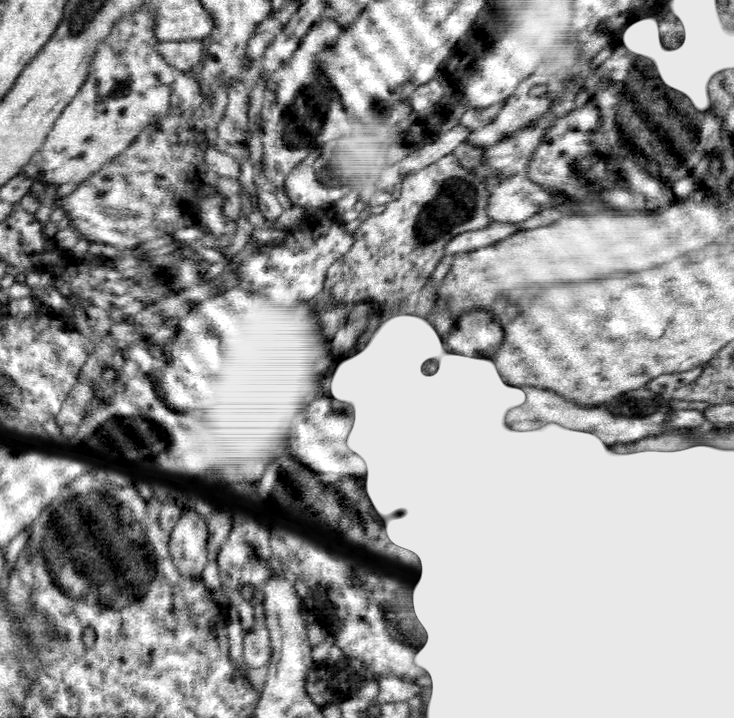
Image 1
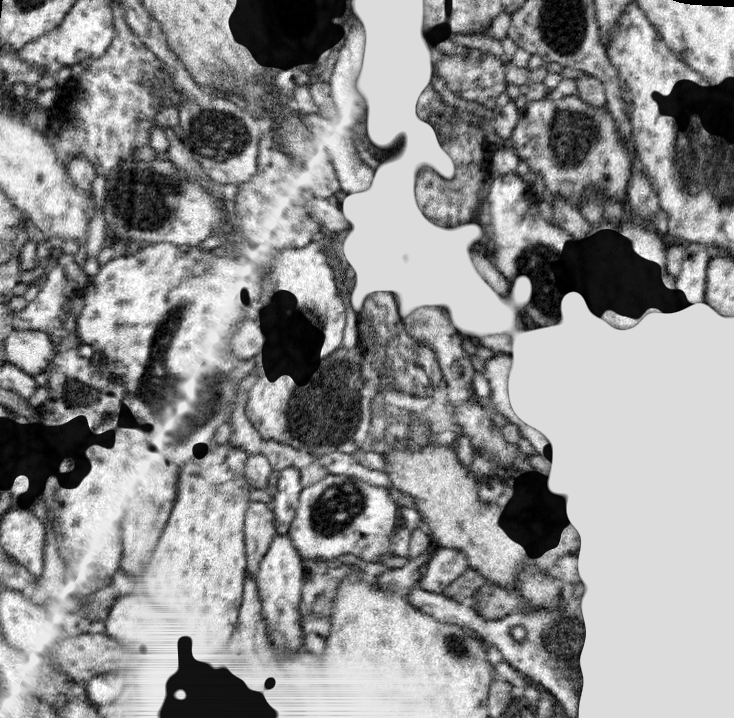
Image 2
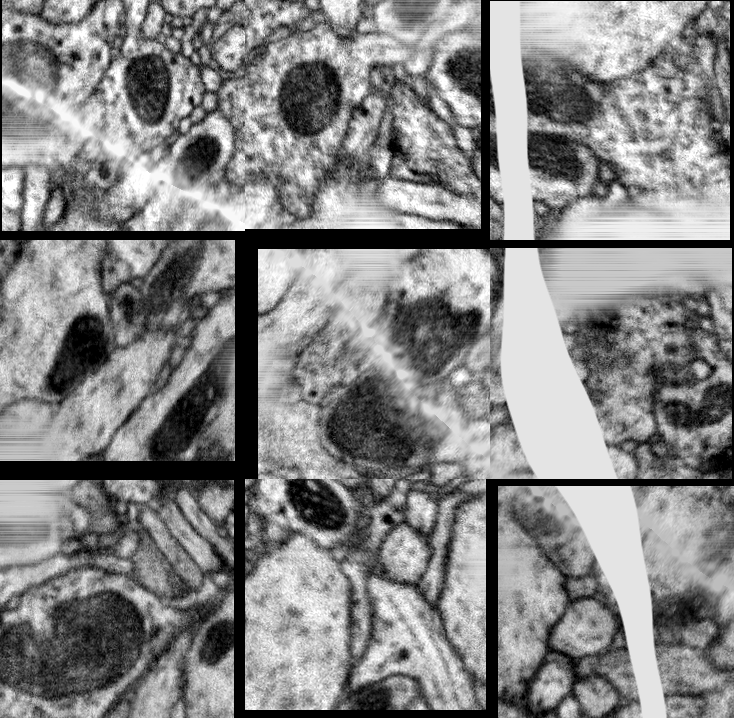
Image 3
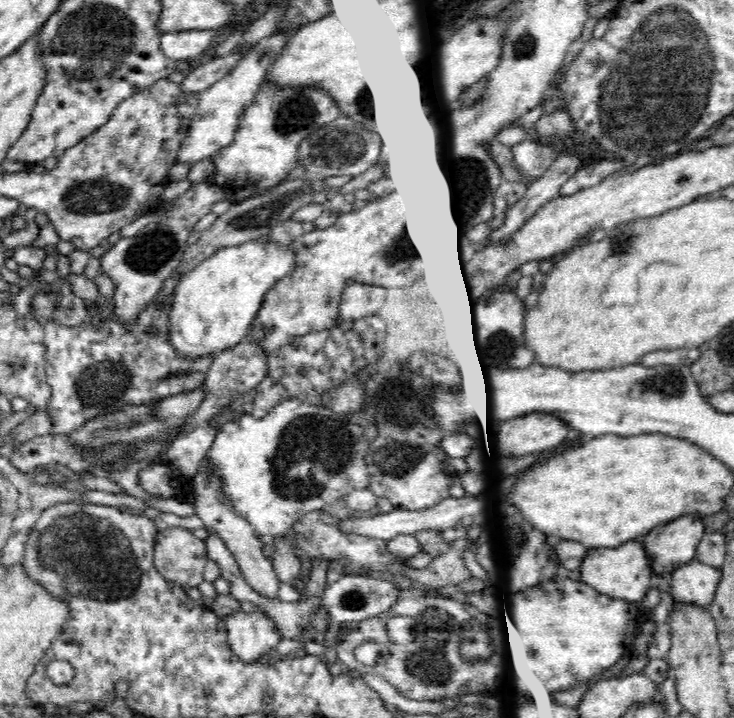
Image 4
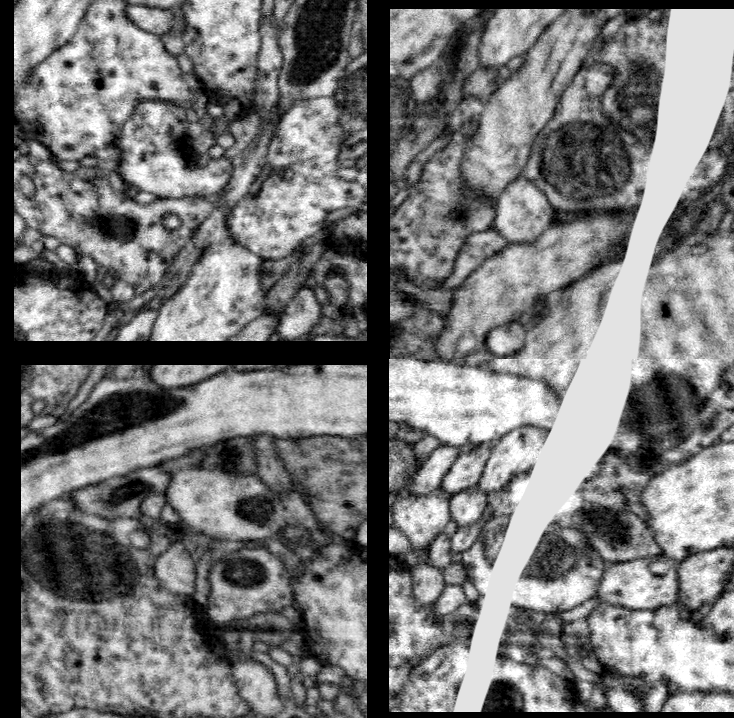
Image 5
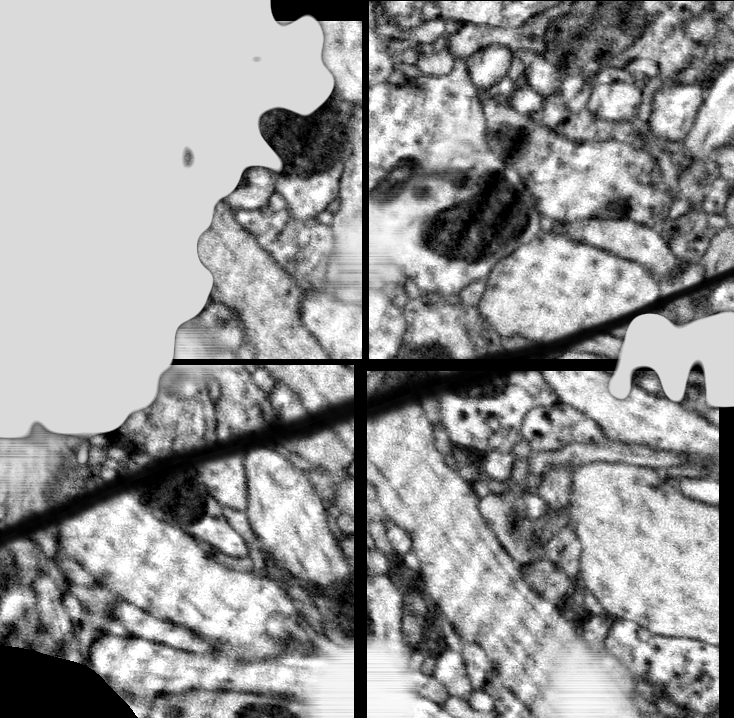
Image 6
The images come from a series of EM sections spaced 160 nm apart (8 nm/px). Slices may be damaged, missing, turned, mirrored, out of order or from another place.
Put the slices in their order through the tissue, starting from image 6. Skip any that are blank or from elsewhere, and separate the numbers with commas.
6, 2, 3, 4, 1, 5

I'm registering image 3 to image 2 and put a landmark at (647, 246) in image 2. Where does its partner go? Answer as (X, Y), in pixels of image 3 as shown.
(86, 171)

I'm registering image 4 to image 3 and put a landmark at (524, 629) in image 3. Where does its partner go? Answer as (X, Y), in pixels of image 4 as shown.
(629, 496)

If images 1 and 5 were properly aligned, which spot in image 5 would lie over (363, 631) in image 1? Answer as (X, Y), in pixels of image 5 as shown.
(358, 651)

